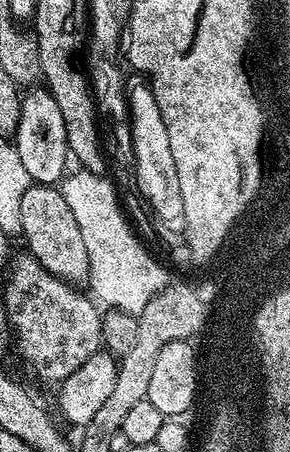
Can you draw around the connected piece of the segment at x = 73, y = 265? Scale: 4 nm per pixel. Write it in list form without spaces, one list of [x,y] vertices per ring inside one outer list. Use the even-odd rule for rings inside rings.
[[[32,183],[21,199],[21,234],[27,240],[26,252],[45,267],[57,279],[81,283],[87,281],[89,275],[89,251],[85,251],[85,239],[81,236],[81,227],[77,227],[77,219],[73,219],[73,211],[69,211],[69,203],[65,203],[62,188],[51,183]]]

